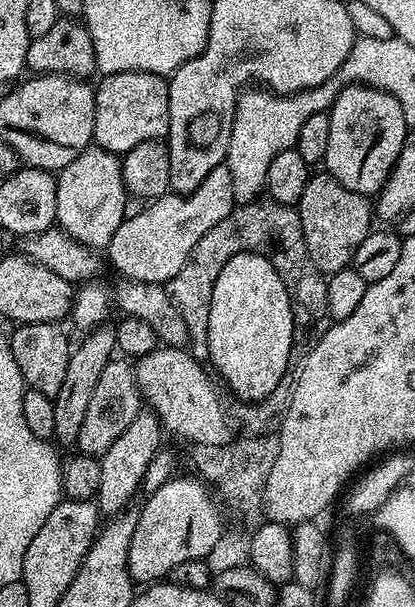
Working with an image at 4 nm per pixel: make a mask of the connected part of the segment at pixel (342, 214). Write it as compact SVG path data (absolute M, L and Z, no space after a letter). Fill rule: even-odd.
M312 173L305 184L305 192L301 192L297 209L305 244L315 269L324 276L348 269L361 240L365 240L365 236L369 236L373 229L372 199L345 188L345 184L331 174Z

